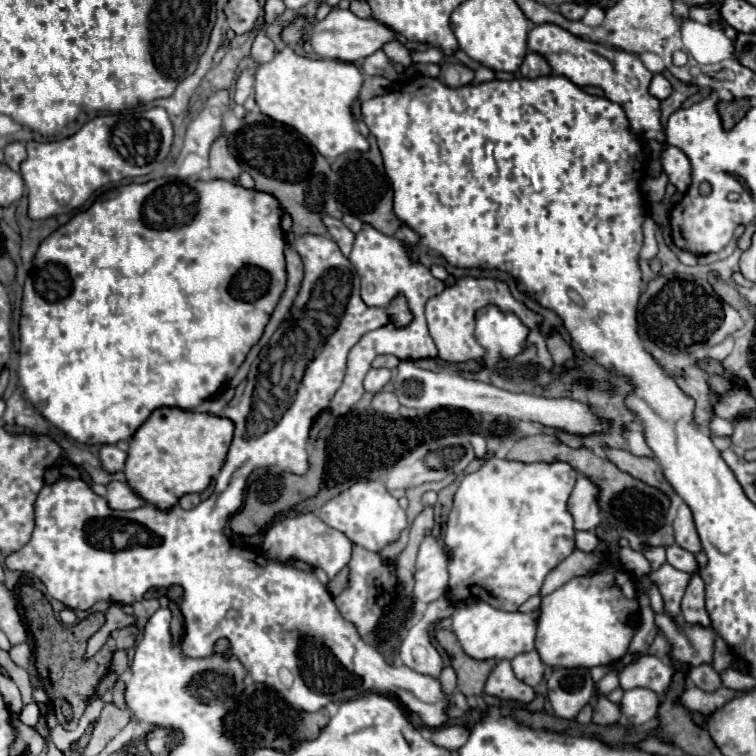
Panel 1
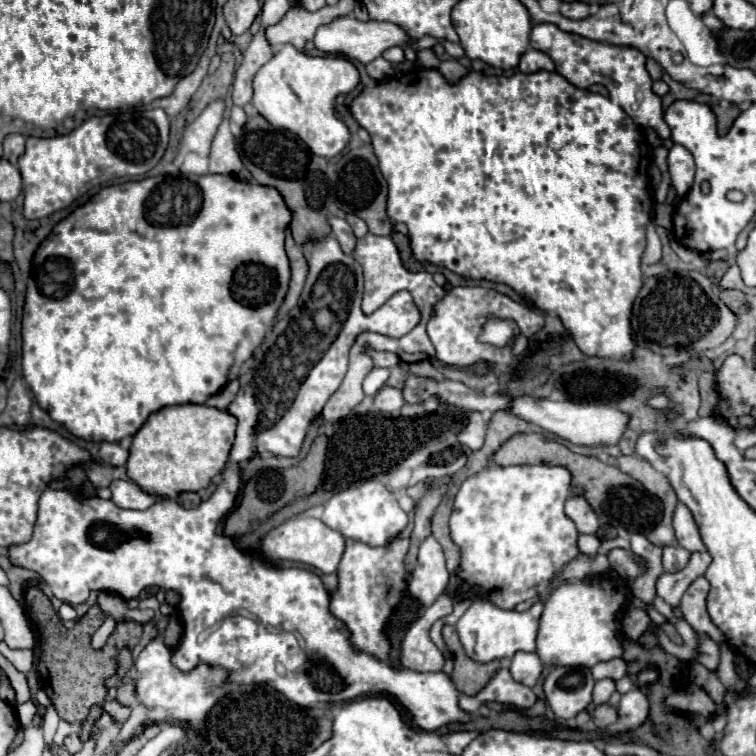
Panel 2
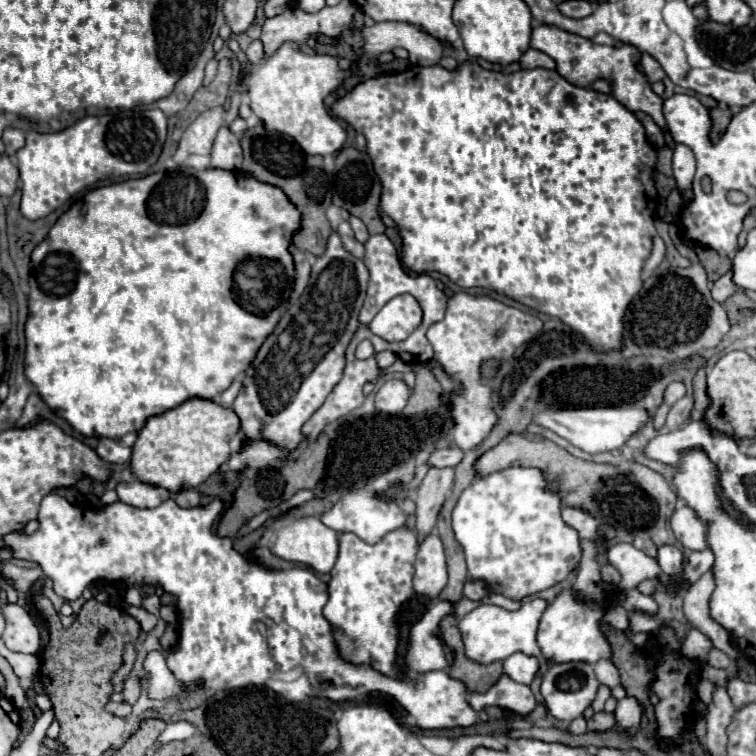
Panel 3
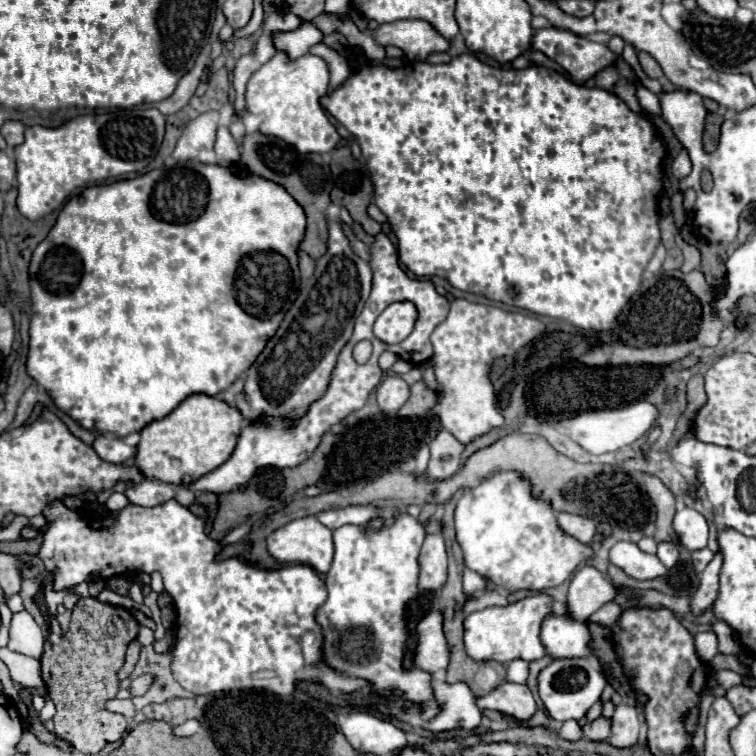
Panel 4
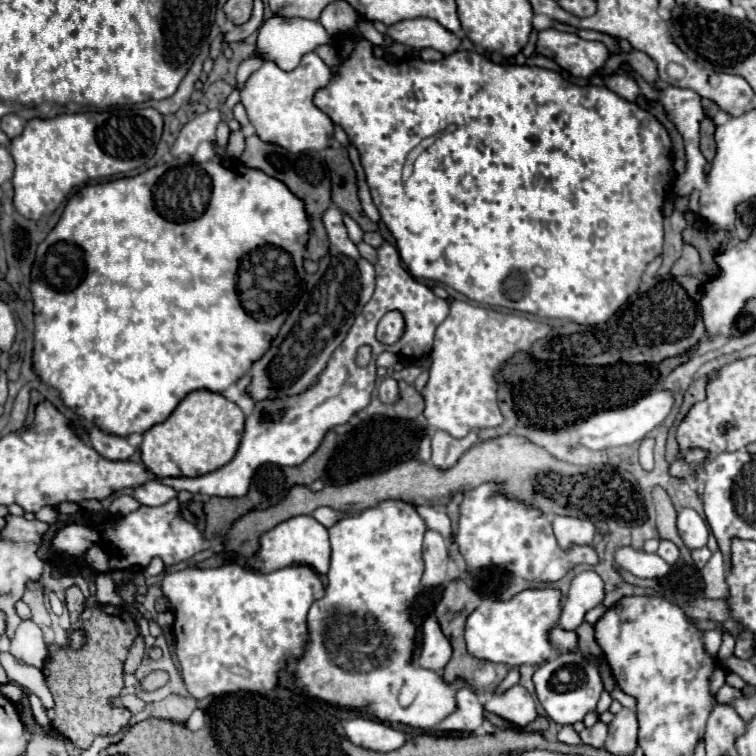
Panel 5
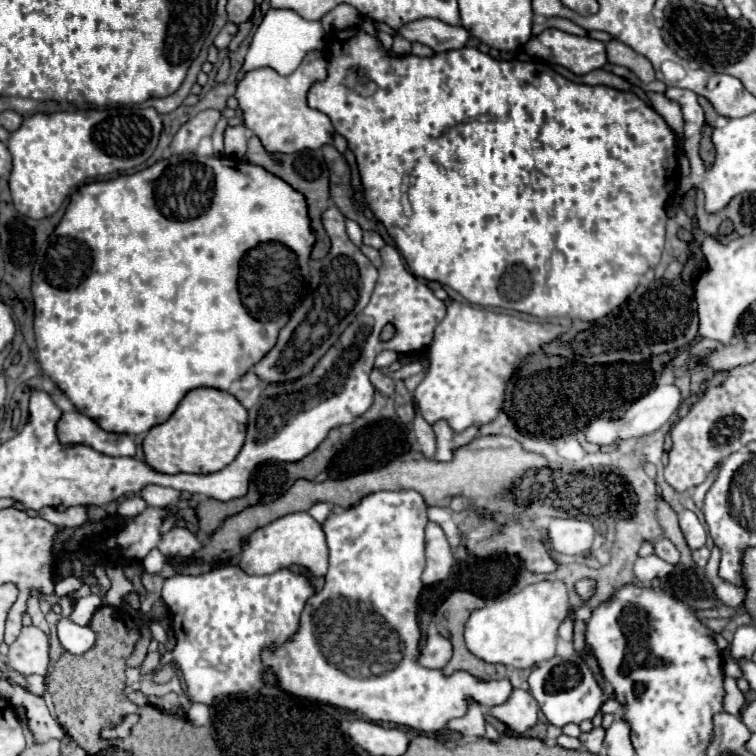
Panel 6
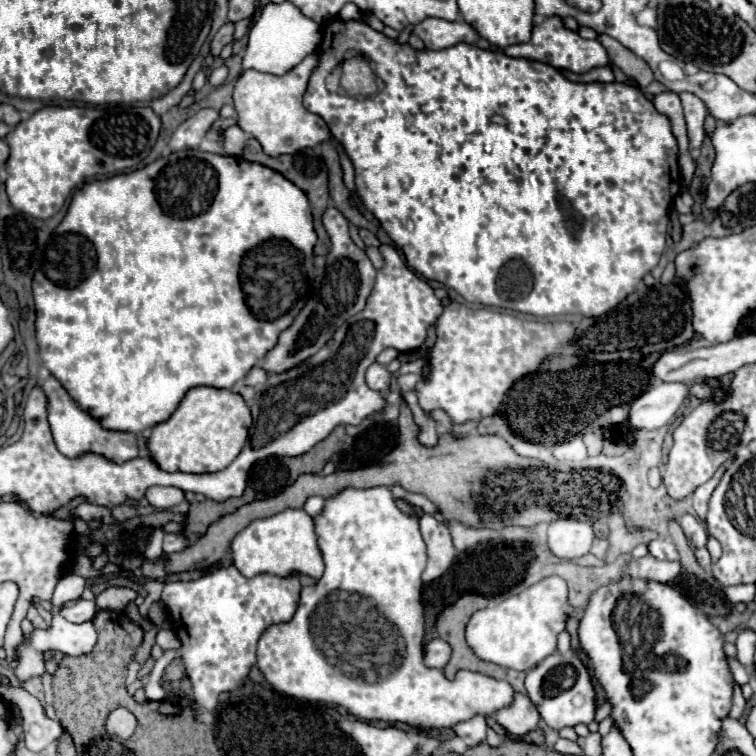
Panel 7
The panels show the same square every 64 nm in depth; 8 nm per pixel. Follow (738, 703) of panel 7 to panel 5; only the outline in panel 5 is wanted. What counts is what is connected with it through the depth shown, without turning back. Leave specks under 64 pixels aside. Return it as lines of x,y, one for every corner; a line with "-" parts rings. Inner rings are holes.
724,684
724,686
716,692
716,700
718,700
720,704
728,704
728,706
732,706
732,704
734,704
734,700
742,698
742,694
740,694
740,692
742,692
742,690
738,690
738,688
730,686
730,684

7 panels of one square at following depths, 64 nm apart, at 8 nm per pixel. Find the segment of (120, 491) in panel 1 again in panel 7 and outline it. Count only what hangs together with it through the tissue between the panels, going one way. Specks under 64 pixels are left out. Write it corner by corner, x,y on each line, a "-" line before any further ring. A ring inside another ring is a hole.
150,486
146,490
146,500
150,502
150,506
158,510
168,510
184,502
184,492
180,488
170,488
170,486

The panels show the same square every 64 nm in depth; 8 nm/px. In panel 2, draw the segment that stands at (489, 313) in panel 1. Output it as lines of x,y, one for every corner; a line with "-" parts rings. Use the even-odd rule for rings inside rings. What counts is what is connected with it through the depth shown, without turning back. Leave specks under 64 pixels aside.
488,320
488,324
484,326
484,332
480,336
482,342
494,344
494,346
504,346
512,336
518,334
516,324
512,324
510,320

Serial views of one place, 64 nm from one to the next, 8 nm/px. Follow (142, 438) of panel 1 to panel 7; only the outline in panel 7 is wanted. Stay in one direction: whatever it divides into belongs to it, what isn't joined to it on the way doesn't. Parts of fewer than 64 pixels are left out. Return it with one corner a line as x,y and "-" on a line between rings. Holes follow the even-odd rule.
196,386
186,392
176,412
166,422
154,426
154,432
148,438
148,450
152,460
166,472
218,472
240,454
250,426
250,408
240,394

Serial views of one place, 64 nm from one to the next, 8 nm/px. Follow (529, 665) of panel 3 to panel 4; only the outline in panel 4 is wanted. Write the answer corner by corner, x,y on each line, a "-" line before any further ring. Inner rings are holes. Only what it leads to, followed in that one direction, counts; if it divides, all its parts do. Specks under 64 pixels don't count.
514,660
508,664
508,682
526,682
528,678
528,662

